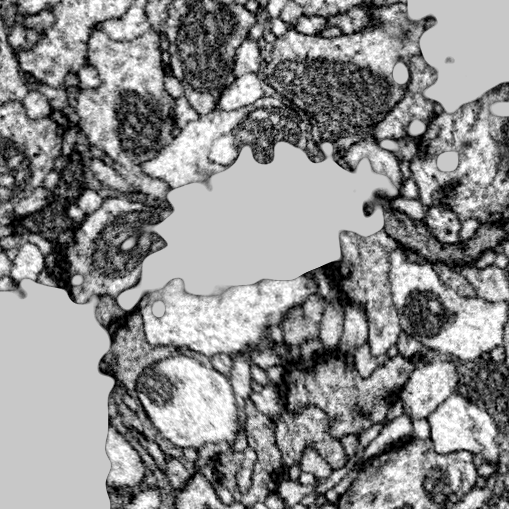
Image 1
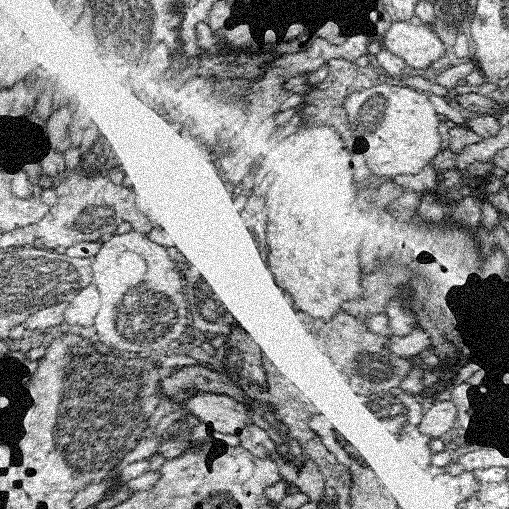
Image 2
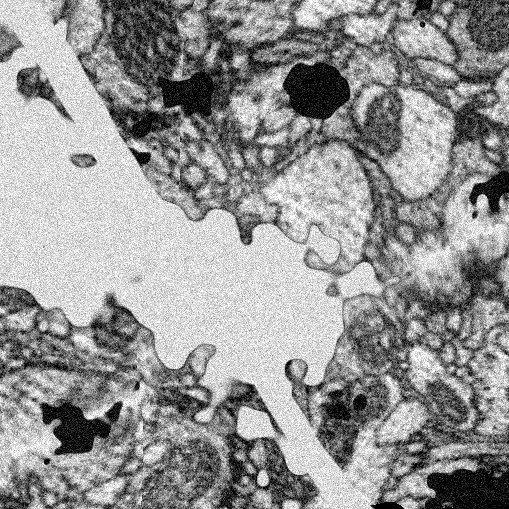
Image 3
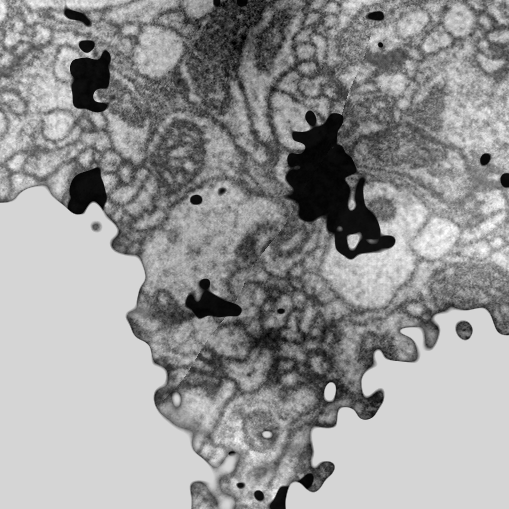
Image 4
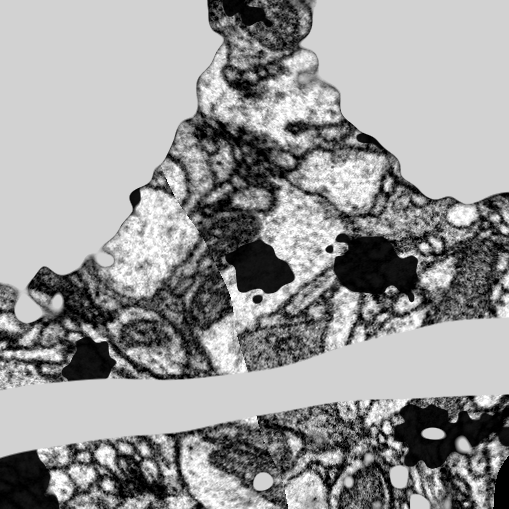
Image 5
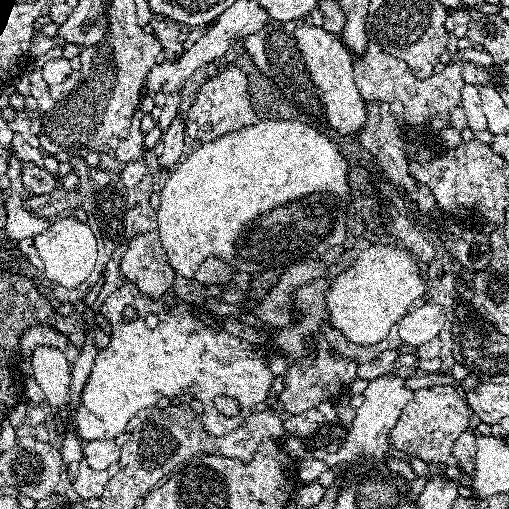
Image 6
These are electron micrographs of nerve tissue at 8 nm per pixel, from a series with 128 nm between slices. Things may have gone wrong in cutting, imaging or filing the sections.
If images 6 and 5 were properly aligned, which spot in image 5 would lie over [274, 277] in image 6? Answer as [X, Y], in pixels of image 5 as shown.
[222, 201]

